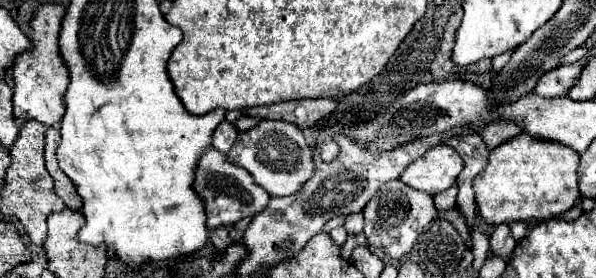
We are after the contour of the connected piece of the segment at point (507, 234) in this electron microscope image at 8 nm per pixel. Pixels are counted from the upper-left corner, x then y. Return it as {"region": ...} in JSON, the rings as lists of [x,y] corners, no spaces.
{"region":[[[501,224],[495,228],[493,236],[491,236],[491,252],[495,256],[501,256],[505,260],[511,258],[513,254],[513,248],[515,248],[515,240],[511,236],[511,230],[507,224]]]}

